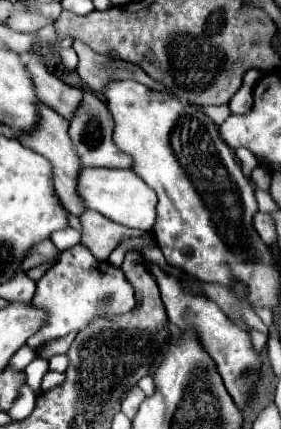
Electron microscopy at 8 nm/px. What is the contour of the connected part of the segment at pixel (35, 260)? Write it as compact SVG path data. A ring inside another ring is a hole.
M50 239L38 241L38 245L34 245L34 247L30 247L26 251L26 257L22 259L22 269L28 271L28 269L32 269L32 267L36 267L36 265L40 265L44 261L50 261L56 255L58 255L58 251L56 251L56 247L52 245Z

